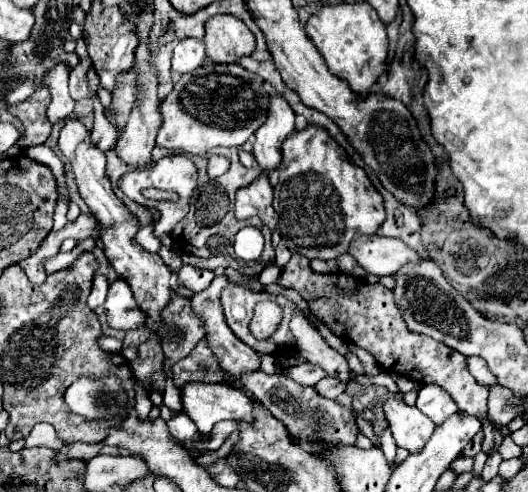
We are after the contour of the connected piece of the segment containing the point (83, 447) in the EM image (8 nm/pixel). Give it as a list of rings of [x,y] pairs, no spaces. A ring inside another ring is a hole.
[[[70,443],[70,445],[64,445],[62,449],[56,451],[56,457],[54,461],[60,463],[60,461],[66,461],[66,459],[90,459],[94,455],[100,453],[104,445],[98,443],[98,445],[86,445],[86,443]]]

